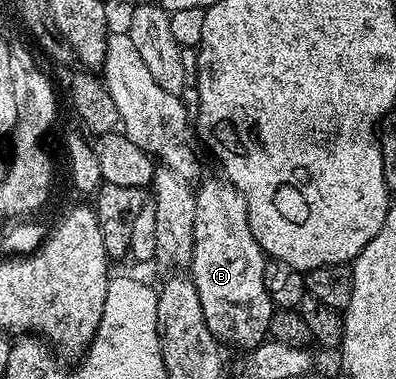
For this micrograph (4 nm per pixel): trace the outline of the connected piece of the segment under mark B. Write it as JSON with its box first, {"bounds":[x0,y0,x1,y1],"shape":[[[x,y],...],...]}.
{"bounds":[190,179,274,349],"shape":[[[229,179],[199,180],[195,188],[194,253],[190,278],[202,303],[210,333],[221,344],[251,349],[269,338],[274,304],[264,280],[264,250],[250,233],[250,217],[242,193]]]}

